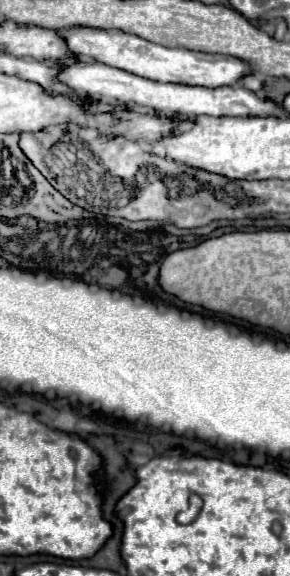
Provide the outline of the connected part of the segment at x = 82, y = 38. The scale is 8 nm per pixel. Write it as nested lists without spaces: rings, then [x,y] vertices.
[[[76,25],[68,29],[58,29],[56,33],[64,39],[68,49],[76,55],[90,57],[110,67],[130,71],[134,75],[154,79],[160,83],[190,83],[190,85],[200,85],[200,87],[222,87],[222,85],[238,85],[246,73],[252,73],[252,69],[244,61],[228,57],[228,55],[168,49],[168,47],[150,43],[146,39],[140,39],[136,35],[130,35],[118,29],[94,29],[94,27]]]

